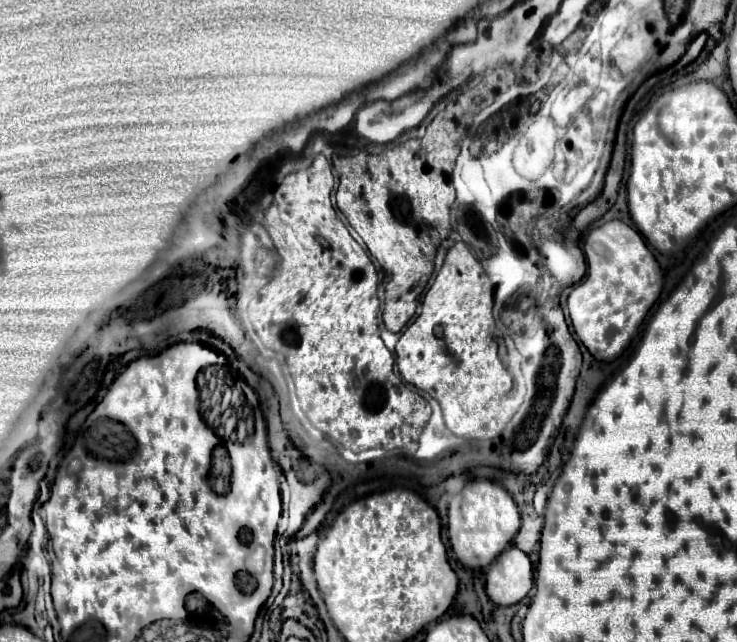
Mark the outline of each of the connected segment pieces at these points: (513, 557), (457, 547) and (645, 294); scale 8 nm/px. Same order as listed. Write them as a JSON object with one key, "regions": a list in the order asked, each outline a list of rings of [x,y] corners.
{"regions":[[[[509,545],[487,571],[487,595],[497,605],[519,603],[533,587],[533,565],[529,557]]],[[[469,481],[463,491],[449,501],[449,541],[457,561],[465,567],[487,567],[513,541],[519,525],[519,509],[513,497],[493,481]]],[[[609,221],[593,229],[583,245],[587,259],[587,279],[579,283],[567,301],[577,337],[599,361],[611,361],[629,345],[647,311],[657,301],[663,275],[653,253],[641,235],[623,221]]]]}

